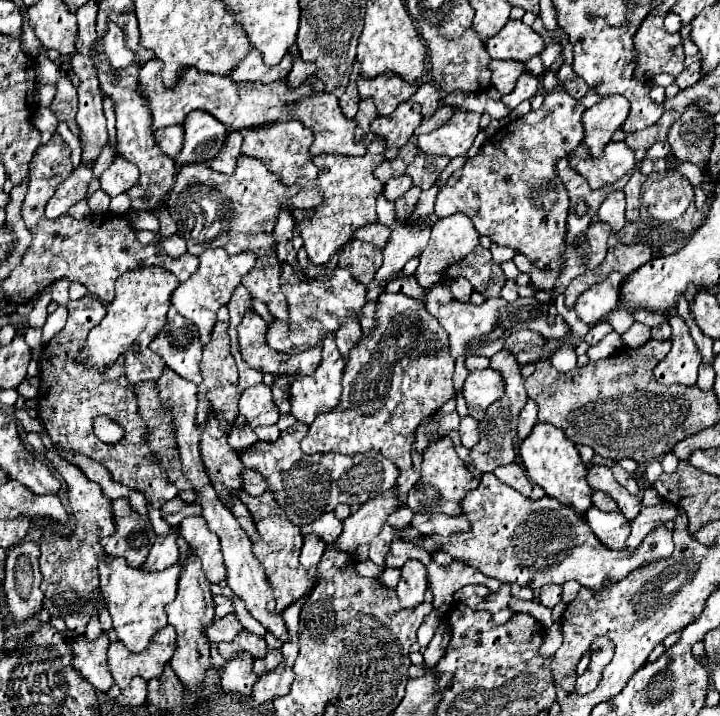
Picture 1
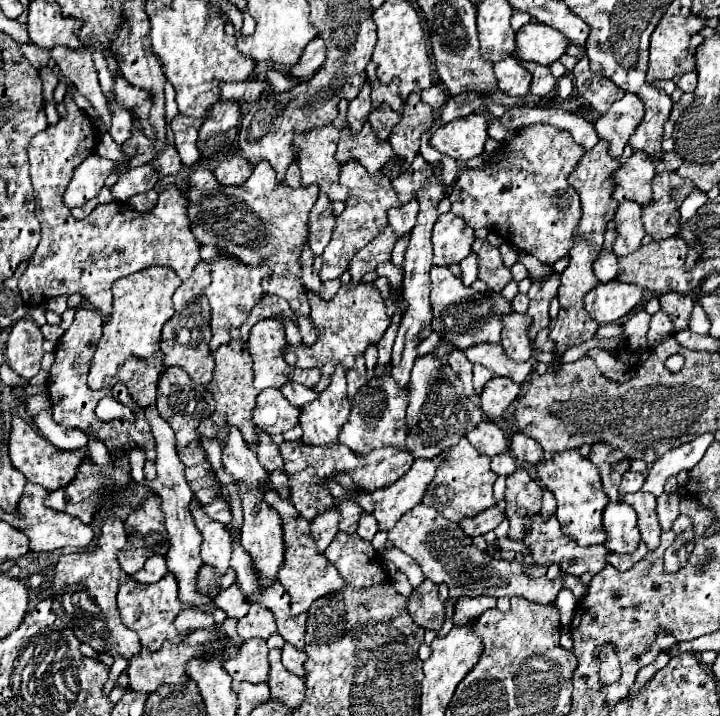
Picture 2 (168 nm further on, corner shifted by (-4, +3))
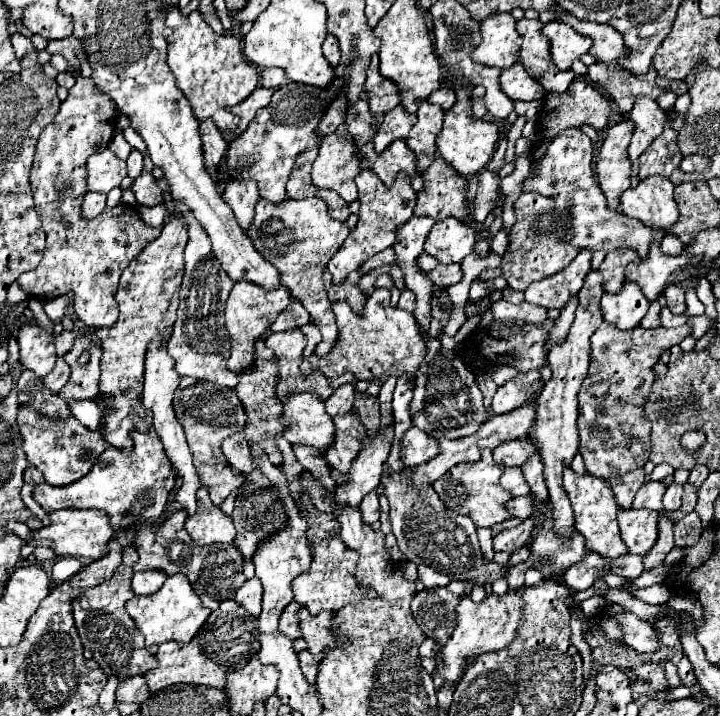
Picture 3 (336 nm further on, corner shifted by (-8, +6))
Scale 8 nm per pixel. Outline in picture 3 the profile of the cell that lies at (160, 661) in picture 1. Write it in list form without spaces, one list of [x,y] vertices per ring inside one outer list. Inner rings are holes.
[[[226,600],[218,609],[212,611],[202,630],[192,638],[190,644],[180,644],[180,642],[160,644],[156,654],[160,664],[158,668],[146,674],[146,682],[150,692],[158,692],[166,686],[180,684],[180,682],[222,690],[226,686],[226,674],[238,670],[240,666],[246,666],[248,658],[252,658],[258,650],[260,650],[260,642],[258,642],[256,618],[248,614],[234,600]]]

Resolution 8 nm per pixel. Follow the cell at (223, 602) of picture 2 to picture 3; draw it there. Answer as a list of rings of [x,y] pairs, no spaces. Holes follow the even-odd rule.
[[[252,578],[252,580],[246,580],[244,586],[236,592],[234,600],[246,608],[252,616],[258,616],[260,614],[260,606],[262,606],[262,586],[260,586],[260,580],[258,578]]]

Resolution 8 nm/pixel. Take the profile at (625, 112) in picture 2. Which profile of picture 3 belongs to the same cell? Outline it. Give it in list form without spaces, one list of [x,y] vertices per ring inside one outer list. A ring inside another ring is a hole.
[[[642,96],[634,104],[634,108],[630,112],[630,120],[636,124],[636,132],[634,132],[630,148],[628,148],[628,160],[636,162],[640,158],[640,154],[644,154],[644,150],[664,130],[666,112],[660,110],[660,106],[652,98]]]

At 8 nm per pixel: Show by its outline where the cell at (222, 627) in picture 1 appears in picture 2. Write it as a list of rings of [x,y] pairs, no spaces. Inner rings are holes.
[[[260,605],[250,607],[248,615],[238,619],[238,637],[242,637],[244,641],[248,641],[252,637],[268,639],[272,633],[276,633],[274,617],[268,609],[264,609]]]

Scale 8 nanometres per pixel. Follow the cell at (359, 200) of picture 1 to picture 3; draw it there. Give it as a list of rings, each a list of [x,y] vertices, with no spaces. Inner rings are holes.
[[[362,170],[360,176],[356,178],[356,186],[358,186],[358,194],[360,194],[358,224],[328,264],[332,284],[344,282],[344,278],[350,272],[358,270],[368,258],[390,248],[392,242],[396,242],[396,230],[400,228],[400,224],[404,224],[404,222],[408,222],[408,218],[412,218],[414,206],[416,206],[416,192],[406,174],[398,174],[394,186],[388,188],[380,182],[380,178],[372,170]]]

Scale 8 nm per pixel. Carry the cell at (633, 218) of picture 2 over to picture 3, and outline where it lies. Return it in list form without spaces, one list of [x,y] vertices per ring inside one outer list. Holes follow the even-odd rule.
[[[658,242],[652,244],[648,258],[640,260],[640,264],[628,264],[626,266],[626,280],[628,282],[636,282],[640,286],[640,290],[644,292],[644,296],[654,302],[660,298],[660,294],[664,292],[664,286],[668,284],[668,278],[678,272],[680,268],[688,266],[688,264],[696,264],[700,262],[700,258],[696,258],[694,254],[688,256],[666,256]]]

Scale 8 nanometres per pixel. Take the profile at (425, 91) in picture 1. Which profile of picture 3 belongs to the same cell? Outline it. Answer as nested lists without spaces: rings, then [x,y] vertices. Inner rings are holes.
[[[440,88],[440,90],[436,90],[436,92],[430,94],[428,102],[438,104],[438,106],[446,112],[446,110],[450,110],[450,108],[454,106],[454,102],[456,102],[456,92],[454,92],[452,88]]]

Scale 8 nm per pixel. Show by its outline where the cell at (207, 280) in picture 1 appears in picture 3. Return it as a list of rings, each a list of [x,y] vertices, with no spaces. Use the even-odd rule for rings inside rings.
[[[236,282],[228,302],[226,302],[226,330],[230,334],[232,342],[232,356],[228,360],[228,370],[240,374],[244,370],[252,370],[254,362],[254,342],[256,338],[264,338],[264,334],[270,330],[274,324],[276,316],[286,310],[290,304],[290,292],[286,288],[278,288],[276,292],[268,292],[252,282]]]

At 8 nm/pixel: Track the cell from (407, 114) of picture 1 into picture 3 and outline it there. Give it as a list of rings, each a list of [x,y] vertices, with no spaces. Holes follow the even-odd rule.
[[[418,100],[418,122],[410,130],[406,144],[418,158],[420,174],[436,158],[436,136],[442,130],[442,120],[444,120],[444,112],[440,110],[440,106],[434,106],[426,100]]]

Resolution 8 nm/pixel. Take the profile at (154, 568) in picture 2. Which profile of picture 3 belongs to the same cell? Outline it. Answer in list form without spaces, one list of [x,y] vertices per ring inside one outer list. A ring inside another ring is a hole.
[[[148,570],[148,572],[138,572],[134,574],[132,578],[132,590],[136,596],[148,596],[148,594],[154,594],[162,588],[164,580],[168,576],[160,570]]]

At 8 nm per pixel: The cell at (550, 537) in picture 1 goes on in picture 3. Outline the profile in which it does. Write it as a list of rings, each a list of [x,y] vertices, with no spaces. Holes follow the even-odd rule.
[[[672,484],[668,486],[666,494],[664,494],[664,510],[678,510],[680,508],[680,498],[684,494],[684,486],[682,484]]]

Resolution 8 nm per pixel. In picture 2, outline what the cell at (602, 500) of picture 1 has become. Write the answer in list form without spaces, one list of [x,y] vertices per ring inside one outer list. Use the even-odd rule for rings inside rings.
[[[598,443],[592,445],[590,461],[600,469],[602,487],[610,501],[618,501],[618,485],[622,479],[622,473],[628,469],[628,461],[622,461],[620,451],[616,451],[610,445]]]

